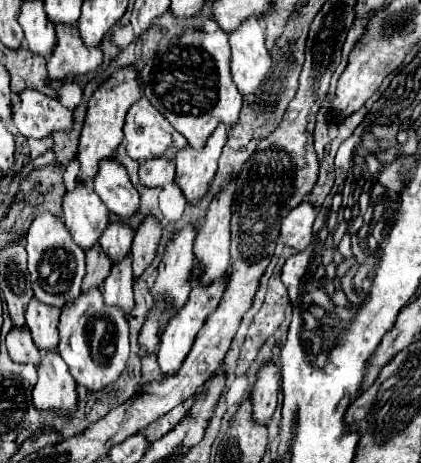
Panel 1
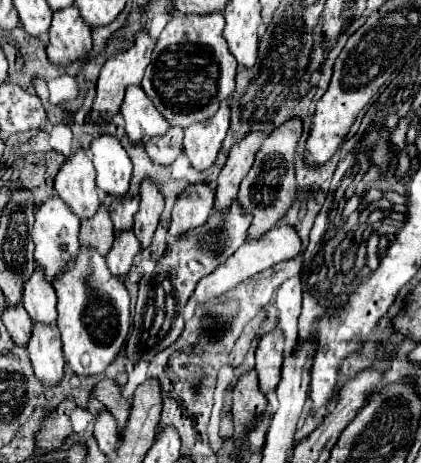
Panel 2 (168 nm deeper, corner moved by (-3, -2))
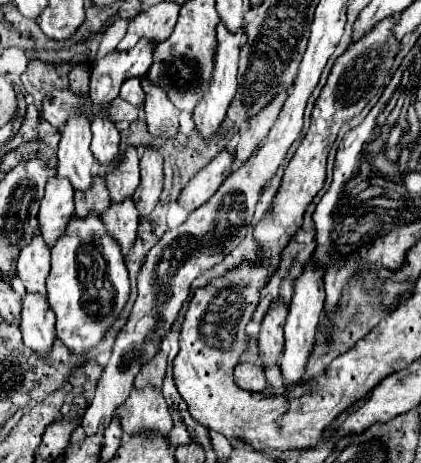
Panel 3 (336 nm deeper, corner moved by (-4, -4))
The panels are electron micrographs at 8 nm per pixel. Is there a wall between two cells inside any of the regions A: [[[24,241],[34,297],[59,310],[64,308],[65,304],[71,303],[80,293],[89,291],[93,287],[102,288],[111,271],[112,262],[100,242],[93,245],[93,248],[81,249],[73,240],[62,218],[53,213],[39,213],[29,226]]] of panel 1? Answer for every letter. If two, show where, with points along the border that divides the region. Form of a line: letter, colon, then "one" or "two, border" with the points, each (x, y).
A: two, border (84, 249), (85, 272), (81, 282), (82, 291)

